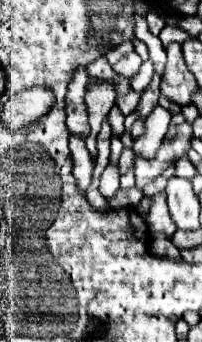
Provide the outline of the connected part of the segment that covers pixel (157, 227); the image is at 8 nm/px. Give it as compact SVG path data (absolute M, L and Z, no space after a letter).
M165 194L153 196L153 204L151 204L151 210L149 210L149 216L147 216L147 226L149 226L151 234L161 232L165 236L171 236L177 230L171 216L169 216Z

